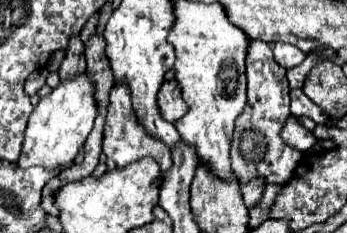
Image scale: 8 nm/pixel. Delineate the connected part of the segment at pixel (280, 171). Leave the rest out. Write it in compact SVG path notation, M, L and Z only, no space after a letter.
M250 40L248 58L246 58L246 76L248 76L248 104L236 120L234 140L232 140L232 170L238 176L238 182L248 182L256 176L268 178L268 182L286 184L292 178L296 166L300 164L302 152L290 148L282 142L280 130L284 128L290 116L290 86L286 78L286 68L282 68L274 56L268 42Z

